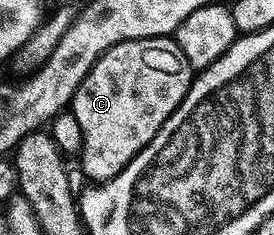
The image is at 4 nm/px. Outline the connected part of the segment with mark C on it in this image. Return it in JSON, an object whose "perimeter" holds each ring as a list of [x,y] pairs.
{"perimeter":[[[175,38],[130,40],[105,52],[70,106],[84,138],[82,160],[88,181],[99,185],[119,177],[121,168],[130,165],[158,137],[166,121],[186,101],[193,82],[194,69]]]}

